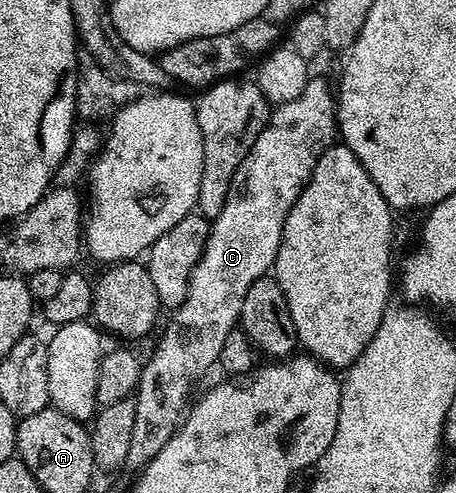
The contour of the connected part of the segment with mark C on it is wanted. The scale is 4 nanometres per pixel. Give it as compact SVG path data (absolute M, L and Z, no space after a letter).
M268 125L262 130L260 137L256 137L244 161L240 161L226 197L227 200L232 201L233 206L235 203L238 207L250 207L250 219L246 215L238 215L234 219L238 227L226 227L226 222L232 213L231 208L227 206L220 209L220 217L216 217L210 223L210 235L206 238L200 261L194 267L194 272L190 274L190 284L184 301L179 307L173 308L171 315L174 316L171 317L170 324L163 329L162 336L159 337L158 344L150 355L150 360L147 358L143 362L138 390L133 396L136 405L136 422L132 425L132 446L128 448L126 458L127 472L143 471L148 461L152 461L152 457L156 457L156 453L160 453L160 449L164 449L164 445L168 445L168 441L177 433L188 407L186 398L190 395L190 386L210 366L213 368L217 364L220 349L224 349L224 341L228 333L232 333L239 326L248 285L252 285L252 281L256 281L273 268L284 233L284 221L292 205L296 205L300 193L306 188L306 182L312 177L318 159L330 146L332 146L331 140L318 140L314 135L306 135L299 141L297 147L288 132L273 131L273 126Z

